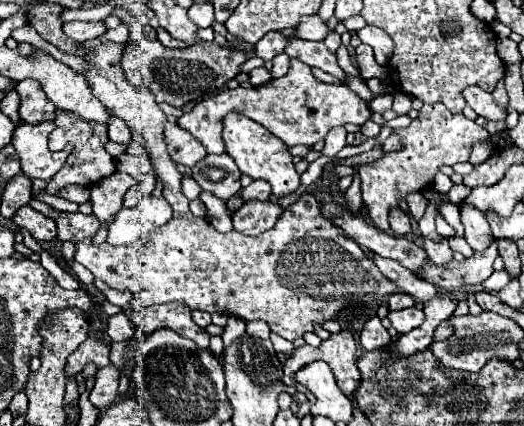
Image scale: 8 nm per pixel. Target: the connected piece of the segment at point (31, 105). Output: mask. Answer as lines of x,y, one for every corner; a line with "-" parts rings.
23,80
17,84
17,94
21,98
21,108
19,108
19,118
23,122
35,124
43,120
53,120
55,118
55,106
49,102
45,92
41,90
41,84
35,80

